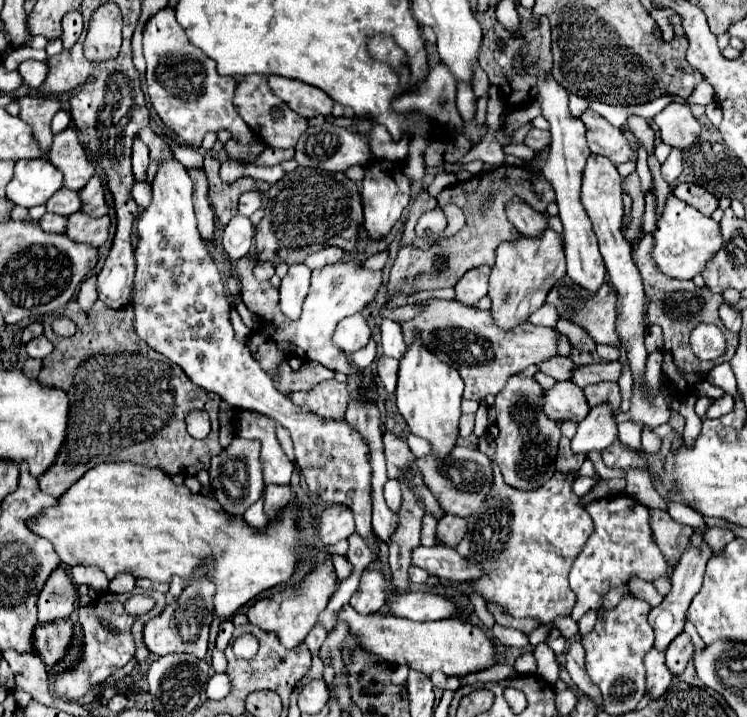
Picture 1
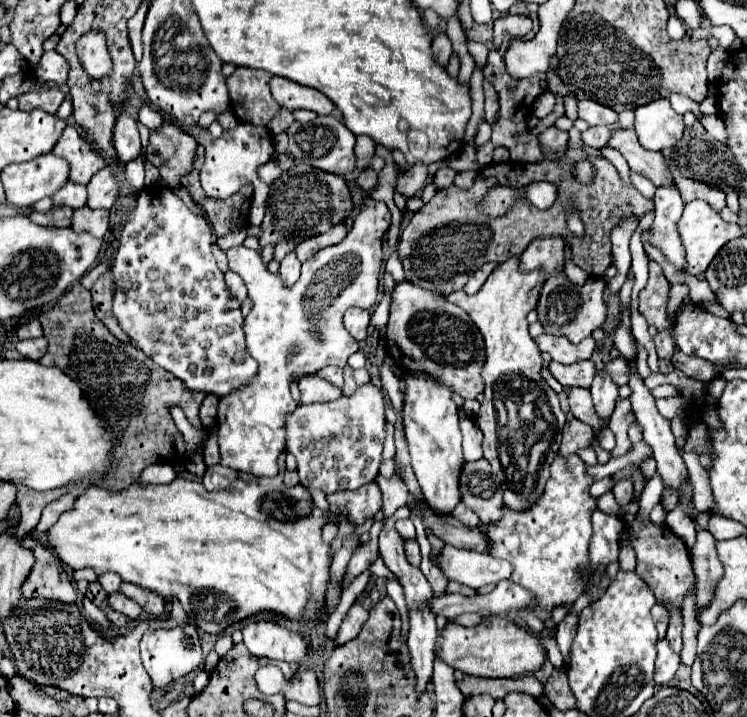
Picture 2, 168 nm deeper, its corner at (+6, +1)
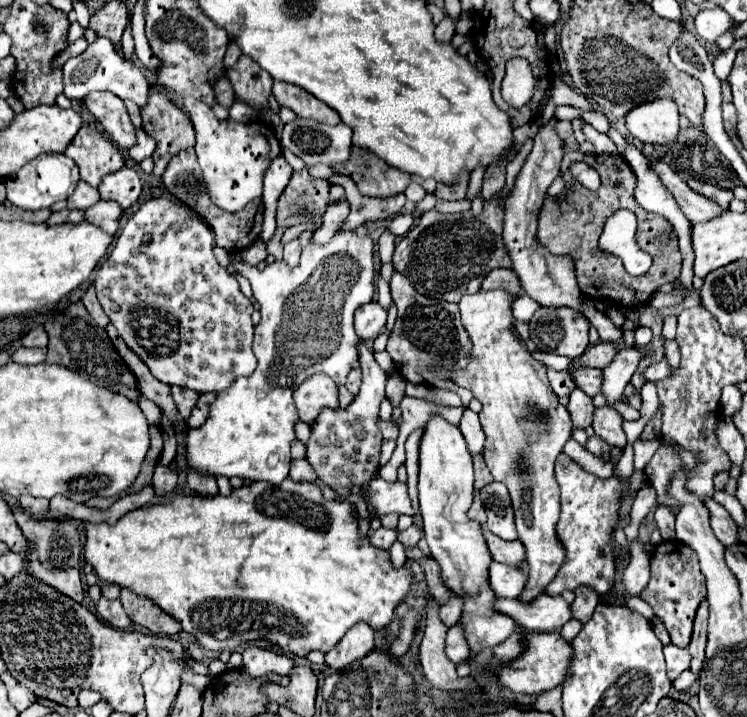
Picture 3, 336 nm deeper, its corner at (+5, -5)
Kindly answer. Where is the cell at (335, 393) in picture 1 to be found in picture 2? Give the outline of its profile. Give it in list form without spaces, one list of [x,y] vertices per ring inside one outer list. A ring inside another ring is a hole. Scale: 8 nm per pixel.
[[[305,376],[299,380],[299,390],[301,390],[301,402],[303,404],[313,404],[313,402],[331,402],[341,396],[341,390],[329,384],[327,380],[319,376]]]

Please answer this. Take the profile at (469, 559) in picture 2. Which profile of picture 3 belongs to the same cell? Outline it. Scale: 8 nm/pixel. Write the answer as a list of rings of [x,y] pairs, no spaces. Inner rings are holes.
[[[492,562],[488,572],[488,582],[490,582],[490,588],[496,592],[496,596],[518,598],[528,582],[528,574],[514,566]]]

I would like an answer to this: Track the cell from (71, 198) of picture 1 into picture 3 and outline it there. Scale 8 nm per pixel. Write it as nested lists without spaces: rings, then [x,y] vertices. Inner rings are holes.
[[[80,180],[78,186],[76,186],[76,190],[74,190],[74,194],[68,196],[66,202],[68,202],[68,208],[70,208],[70,210],[74,210],[74,208],[86,210],[86,208],[94,206],[98,200],[100,200],[98,190],[92,188],[92,186],[88,186],[88,184],[84,184],[84,182]]]

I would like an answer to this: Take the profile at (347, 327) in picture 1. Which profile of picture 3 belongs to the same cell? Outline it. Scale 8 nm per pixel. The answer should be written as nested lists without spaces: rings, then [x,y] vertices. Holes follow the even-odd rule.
[[[368,302],[354,314],[354,328],[360,340],[374,340],[386,324],[386,312],[378,302]]]

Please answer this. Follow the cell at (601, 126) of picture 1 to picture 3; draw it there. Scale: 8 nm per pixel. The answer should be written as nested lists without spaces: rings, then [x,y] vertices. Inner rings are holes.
[[[646,156],[646,160],[648,160],[648,166],[656,172],[656,176],[660,178],[660,182],[674,196],[674,200],[678,202],[680,210],[684,212],[684,216],[692,224],[696,224],[700,220],[710,220],[712,216],[718,216],[722,212],[722,208],[716,202],[712,202],[712,200],[708,200],[708,198],[692,192],[688,188],[688,184],[682,182],[682,178],[664,160],[650,158],[650,156]]]

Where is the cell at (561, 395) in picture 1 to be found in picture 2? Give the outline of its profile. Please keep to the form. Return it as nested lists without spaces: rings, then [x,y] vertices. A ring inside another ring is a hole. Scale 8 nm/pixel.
[[[569,388],[569,406],[573,416],[577,416],[581,422],[589,424],[593,430],[601,430],[605,426],[605,420],[601,420],[595,414],[591,394],[585,388]]]

